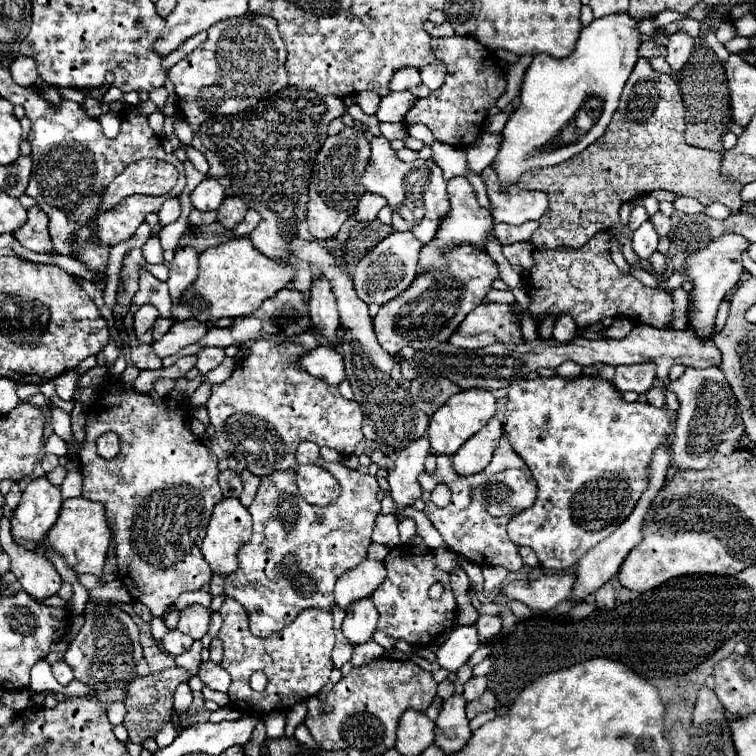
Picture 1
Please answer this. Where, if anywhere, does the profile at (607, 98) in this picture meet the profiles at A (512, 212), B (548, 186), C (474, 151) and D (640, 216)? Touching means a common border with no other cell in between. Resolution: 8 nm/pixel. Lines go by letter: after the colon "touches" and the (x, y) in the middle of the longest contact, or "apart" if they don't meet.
A: touches (497, 181)
B: touches (594, 140)
C: touches (497, 151)
D: apart

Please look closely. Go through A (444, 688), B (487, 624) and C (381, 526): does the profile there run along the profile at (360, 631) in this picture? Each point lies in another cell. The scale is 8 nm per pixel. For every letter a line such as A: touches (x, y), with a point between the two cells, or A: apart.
A: apart
B: apart
C: apart

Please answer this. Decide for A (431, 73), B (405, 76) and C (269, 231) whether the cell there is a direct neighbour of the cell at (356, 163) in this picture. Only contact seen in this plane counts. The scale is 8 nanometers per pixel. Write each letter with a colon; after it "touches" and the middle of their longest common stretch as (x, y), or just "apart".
A: apart
B: apart
C: touches (310, 177)

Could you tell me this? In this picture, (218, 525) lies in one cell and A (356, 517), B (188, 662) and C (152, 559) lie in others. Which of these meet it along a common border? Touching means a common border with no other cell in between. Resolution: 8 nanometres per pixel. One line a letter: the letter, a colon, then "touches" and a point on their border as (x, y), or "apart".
A: touches (244, 544)
B: apart
C: touches (205, 535)

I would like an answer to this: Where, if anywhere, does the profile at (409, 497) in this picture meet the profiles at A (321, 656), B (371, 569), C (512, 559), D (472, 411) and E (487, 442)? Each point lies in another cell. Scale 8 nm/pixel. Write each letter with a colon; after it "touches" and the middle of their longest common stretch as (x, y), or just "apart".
A: apart
B: apart
C: touches (420, 483)
D: touches (429, 443)
E: apart

